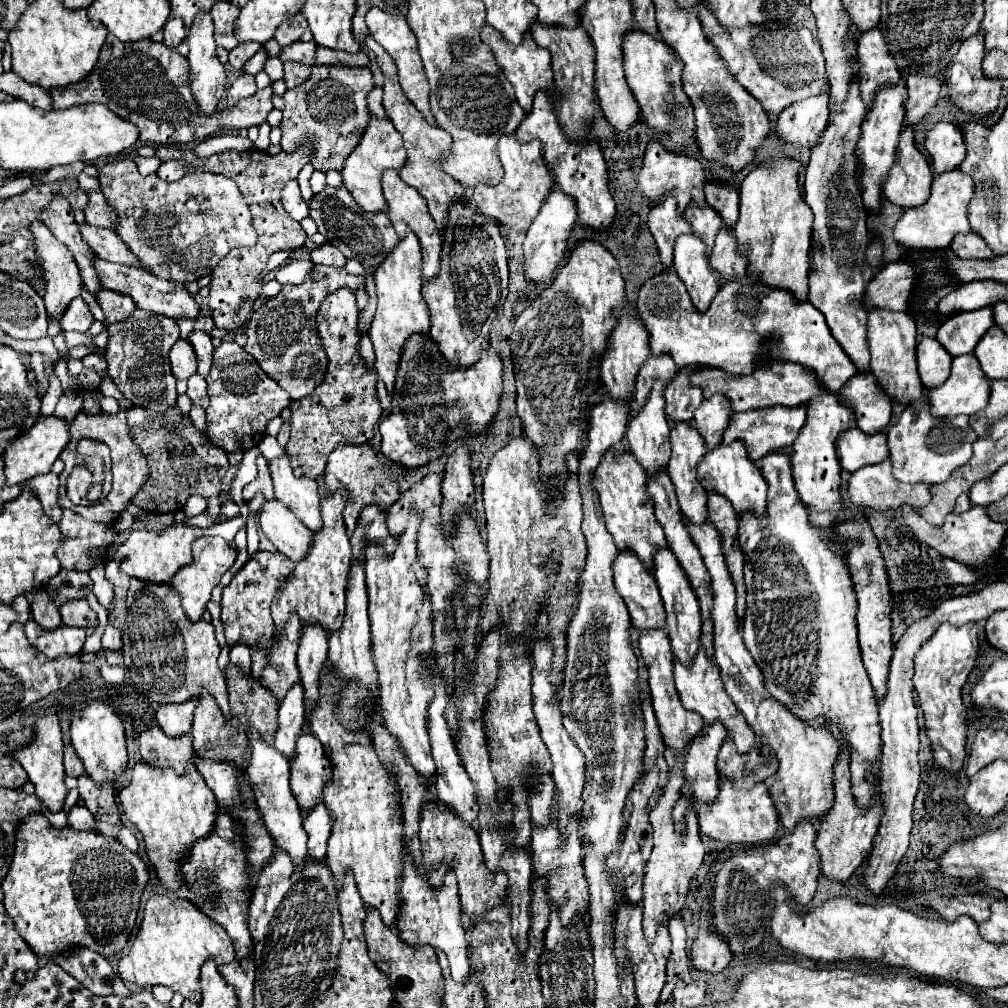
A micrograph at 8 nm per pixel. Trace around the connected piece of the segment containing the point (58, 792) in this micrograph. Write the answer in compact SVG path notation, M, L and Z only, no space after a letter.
M55 714L39 716L35 720L35 726L33 726L33 740L27 746L15 750L13 756L15 756L15 760L19 760L19 764L27 772L29 780L33 782L35 796L51 812L59 812L63 808L67 788L65 788L65 782L63 782L63 776L65 776L65 770L63 770L63 740L61 740L61 728L59 728L57 716Z

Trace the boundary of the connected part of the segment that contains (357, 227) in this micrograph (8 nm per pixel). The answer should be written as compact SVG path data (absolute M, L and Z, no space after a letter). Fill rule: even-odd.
M325 186L323 192L315 194L309 202L309 218L315 220L317 230L327 238L327 242L335 244L345 258L355 258L365 266L377 266L377 260L397 244L397 232L393 230L385 212L365 212L353 200L345 186L333 188Z

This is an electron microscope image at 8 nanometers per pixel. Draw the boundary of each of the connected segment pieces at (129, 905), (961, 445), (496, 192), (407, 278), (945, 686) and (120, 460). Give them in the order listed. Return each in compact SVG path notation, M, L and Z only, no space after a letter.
M31 812L17 824L15 854L3 880L3 906L13 918L17 932L35 954L47 954L51 958L75 944L83 944L103 956L109 956L121 952L129 940L139 910L139 898L147 880L149 872L143 860L121 846L115 838L103 836L97 830L75 830L71 826L55 828L43 814Z
M923 396L917 402L909 404L901 414L899 422L893 424L887 432L893 476L897 476L897 480L911 482L911 484L945 482L951 476L951 472L955 472L957 468L963 468L969 462L975 440L977 440L977 434L969 424L969 416L935 418L929 410L927 396Z
M503 134L499 138L499 158L503 164L503 178L499 184L477 184L473 190L471 200L477 204L477 208L487 214L493 216L495 220L515 228L515 230L527 230L531 220L537 216L551 184L553 184L553 176L549 172L549 168L545 166L543 160L543 152L541 152L541 142L539 140L531 140L531 142L519 142L515 134Z
M409 230L405 240L399 240L399 244L383 258L383 262L373 272L375 278L375 294L377 294L377 312L369 328L369 338L373 342L375 350L375 368L379 378L385 382L389 394L393 392L395 384L395 370L397 360L401 354L401 348L405 344L405 338L413 332L429 334L429 310L421 296L421 246L419 238Z
M945 622L935 630L935 634L927 642L923 642L921 650L915 656L913 684L919 698L919 708L925 718L925 730L935 754L933 760L937 768L945 768L953 774L961 770L967 754L967 708L961 702L961 688L967 682L971 670L975 668L981 636L983 632L975 622L965 626L953 626Z
M119 408L115 414L107 414L107 412L99 412L99 414L87 414L87 412L79 412L73 420L73 436L71 436L71 444L65 448L65 452L61 454L61 460L65 462L65 470L61 472L61 488L65 486L65 476L71 474L71 466L73 466L73 456L75 456L75 446L81 438L91 438L97 442L103 442L109 446L111 450L111 460L113 460L113 488L111 492L91 504L91 506L83 506L83 510L75 510L81 512L81 516L85 516L87 520L97 520L97 522L115 522L117 516L125 510L125 504L131 500L133 494L137 494L143 484L149 478L149 464L147 458L141 454L141 450L135 446L135 438L131 436L129 424L127 424L127 410Z

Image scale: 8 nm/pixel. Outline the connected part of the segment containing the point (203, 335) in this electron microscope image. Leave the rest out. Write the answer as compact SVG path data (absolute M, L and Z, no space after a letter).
M193 330L189 336L187 336L189 344L193 346L195 354L197 354L197 372L201 376L207 376L209 374L209 368L211 368L211 354L213 354L213 344L211 344L211 336L207 332L199 332L199 330Z

